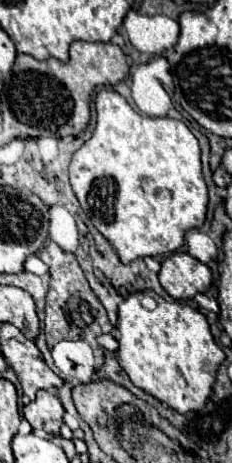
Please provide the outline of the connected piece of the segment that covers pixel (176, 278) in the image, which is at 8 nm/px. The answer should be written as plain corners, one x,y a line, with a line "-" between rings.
186,251
172,253
158,273
160,285
174,299
192,299
196,293
204,293
212,283
210,267
190,257

